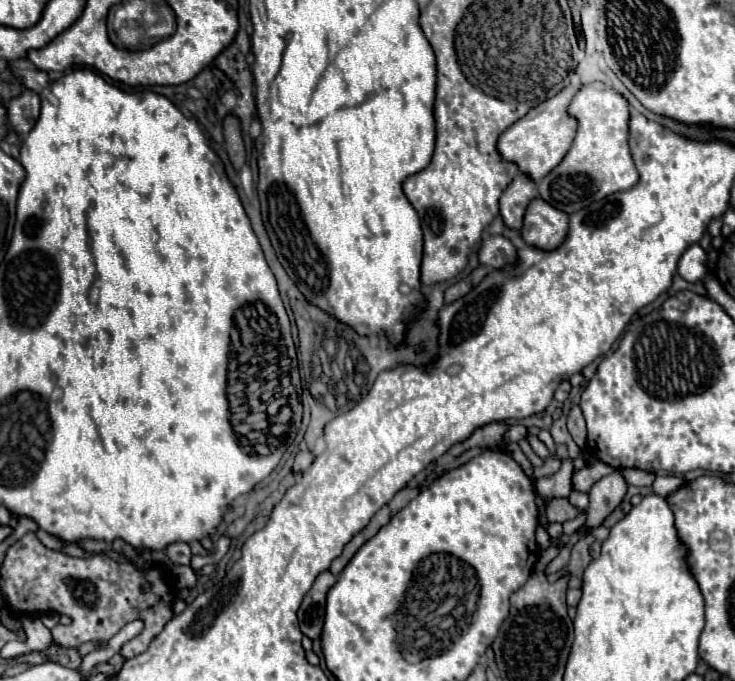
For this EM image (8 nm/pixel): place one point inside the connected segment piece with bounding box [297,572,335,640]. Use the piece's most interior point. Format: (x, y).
(312, 611)

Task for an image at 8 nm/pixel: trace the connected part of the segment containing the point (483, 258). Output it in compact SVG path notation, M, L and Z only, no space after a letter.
M489 236L479 248L479 262L493 268L501 268L507 262L515 262L515 246L503 236Z

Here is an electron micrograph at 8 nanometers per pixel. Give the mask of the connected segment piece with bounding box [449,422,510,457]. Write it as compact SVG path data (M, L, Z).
M492 423L484 426L481 431L475 432L474 436L470 436L465 442L461 442L459 444L455 444L455 446L451 447L449 450L450 454L458 457L464 451L478 447L485 447L488 445L495 444L499 442L504 433L510 428L509 425L505 425L502 423Z

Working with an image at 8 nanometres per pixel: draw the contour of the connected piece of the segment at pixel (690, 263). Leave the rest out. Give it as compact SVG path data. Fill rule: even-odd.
M691 244L677 264L677 274L687 282L703 280L707 272L707 254L699 244Z

